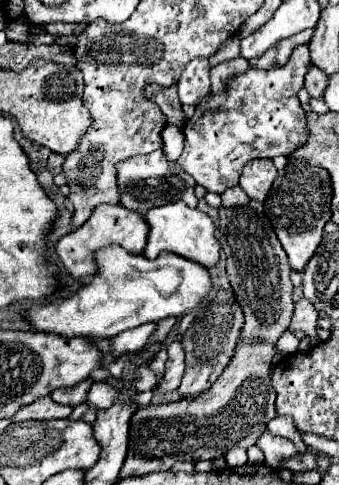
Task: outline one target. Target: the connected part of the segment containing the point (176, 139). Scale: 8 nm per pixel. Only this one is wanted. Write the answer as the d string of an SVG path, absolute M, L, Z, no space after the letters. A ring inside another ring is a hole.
M167 125L163 129L163 153L167 161L175 163L183 151L183 133L175 125Z

